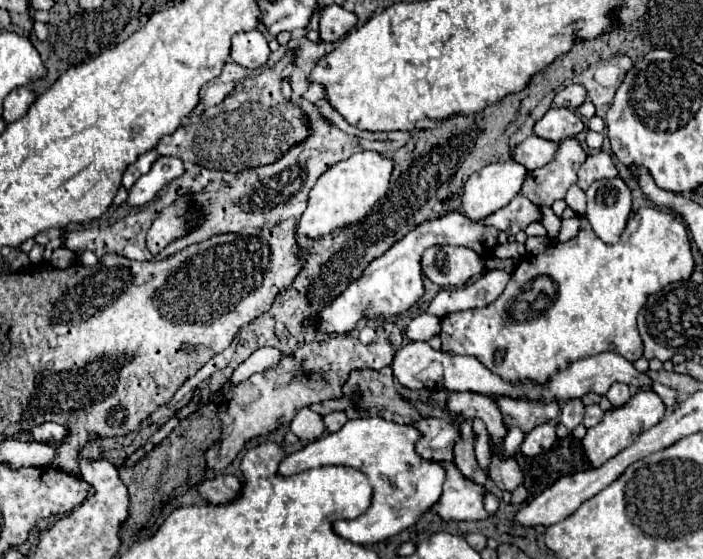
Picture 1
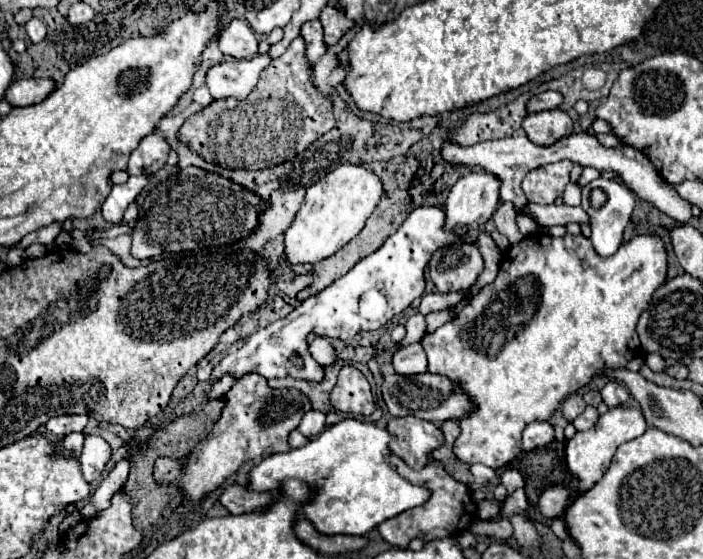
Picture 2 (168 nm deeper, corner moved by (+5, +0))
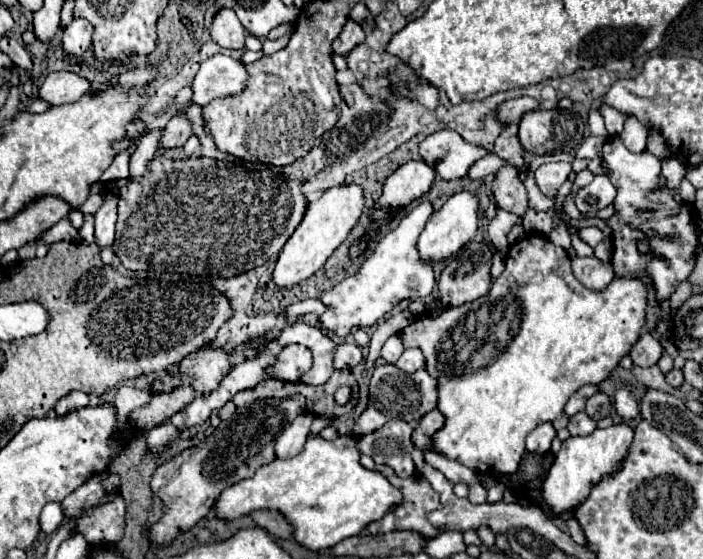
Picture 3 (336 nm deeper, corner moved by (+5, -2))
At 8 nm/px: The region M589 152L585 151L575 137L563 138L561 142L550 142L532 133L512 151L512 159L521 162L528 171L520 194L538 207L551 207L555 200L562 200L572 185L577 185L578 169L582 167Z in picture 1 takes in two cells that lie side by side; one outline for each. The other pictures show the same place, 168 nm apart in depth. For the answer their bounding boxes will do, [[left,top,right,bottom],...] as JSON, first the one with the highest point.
[[512,133,557,171],[520,137,589,207]]

